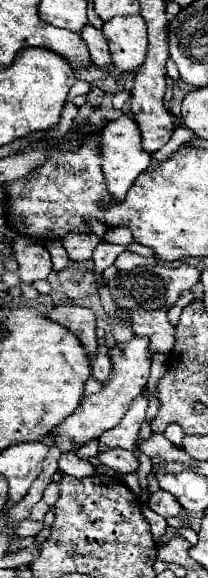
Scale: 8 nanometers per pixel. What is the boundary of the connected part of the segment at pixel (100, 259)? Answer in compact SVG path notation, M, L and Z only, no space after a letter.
M99 244L93 250L93 262L95 262L93 264L93 274L96 278L97 289L103 286L103 270L107 266L111 266L121 252L125 252L125 246L115 246L115 244Z

